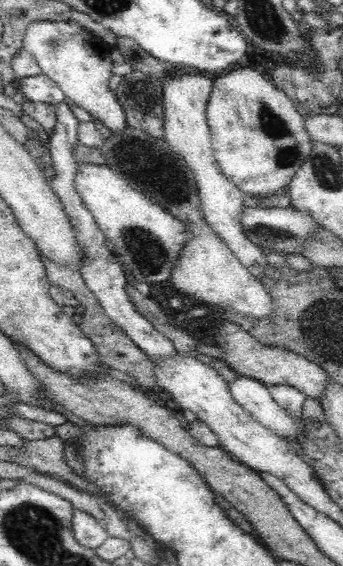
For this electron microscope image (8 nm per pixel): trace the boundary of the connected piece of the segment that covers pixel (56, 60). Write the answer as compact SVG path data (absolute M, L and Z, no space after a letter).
M74 19L36 21L30 23L26 31L23 48L34 56L42 73L58 85L66 101L88 111L94 120L102 121L112 133L120 133L128 126L115 91L109 87L108 79L113 75L112 66L115 64L109 54L112 48L90 29L84 29Z

